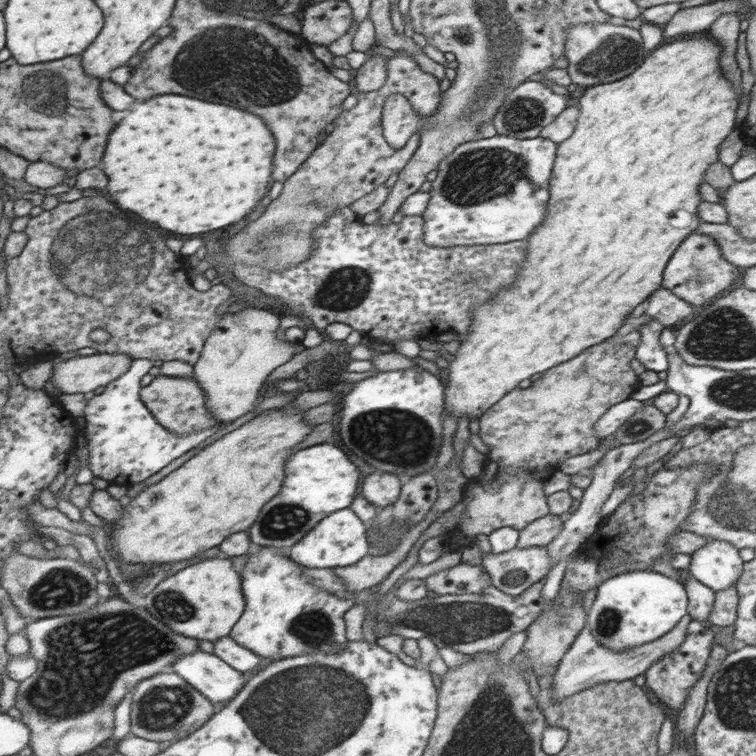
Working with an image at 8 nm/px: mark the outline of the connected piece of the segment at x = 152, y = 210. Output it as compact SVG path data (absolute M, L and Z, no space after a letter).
M163 94L159 98L151 98L147 102L141 102L135 110L129 110L127 116L121 120L121 124L115 128L115 134L109 138L109 148L107 148L107 158L102 158L102 168L109 176L109 194L115 198L115 202L131 212L141 214L145 220L159 224L165 230L177 232L177 234L203 234L203 232L213 232L231 224L241 222L247 214L251 214L251 208L259 202L259 198L267 192L269 184L273 182L271 178L271 156L273 156L273 138L261 118L253 116L251 112L223 106L223 104L213 104L181 94Z

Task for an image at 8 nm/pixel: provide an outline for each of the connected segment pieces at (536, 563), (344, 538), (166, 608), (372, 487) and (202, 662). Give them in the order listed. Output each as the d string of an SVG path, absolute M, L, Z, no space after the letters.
M539 546L489 553L480 564L490 578L490 584L513 597L541 581L551 568L549 551Z
M351 509L337 510L327 515L310 533L288 547L287 551L295 563L307 568L334 569L338 566L354 565L369 554L371 548L366 540L366 528L367 525L361 523Z
M228 556L205 560L161 582L144 598L144 606L155 618L167 623L179 634L215 643L220 638L230 636L246 610L241 574L241 570Z
M369 474L365 476L360 495L377 509L389 506L397 501L400 485L393 474Z
M197 650L193 654L186 654L174 662L169 671L180 674L212 703L224 704L224 707L238 696L247 683L240 670L214 652Z

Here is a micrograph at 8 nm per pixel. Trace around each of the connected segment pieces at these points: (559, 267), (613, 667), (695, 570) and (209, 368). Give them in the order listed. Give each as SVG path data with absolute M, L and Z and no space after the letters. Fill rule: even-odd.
M691 36L685 40L677 40L671 44L659 46L653 50L645 60L643 66L635 69L635 74L626 74L625 77L615 82L599 84L584 88L583 94L578 99L579 119L574 127L575 134L571 133L571 138L558 142L557 156L553 161L553 170L549 178L549 200L547 200L547 216L545 220L535 228L531 238L527 238L527 258L521 266L519 278L511 284L513 288L507 288L499 292L489 304L479 306L471 318L471 328L465 334L465 339L458 346L453 354L453 361L442 371L447 386L445 386L445 400L447 400L447 412L456 419L457 416L476 417L487 410L487 406L496 404L505 392L513 390L517 382L529 378L531 374L545 372L547 368L553 368L555 364L561 364L577 357L582 350L593 345L598 345L610 336L615 334L615 330L622 325L634 306L641 304L645 298L649 297L660 287L662 272L671 258L671 254L676 250L681 241L694 232L700 225L697 215L698 205L702 200L698 193L699 185L703 181L705 169L717 160L717 146L725 140L725 136L733 128L735 120L735 108L737 108L737 93L733 90L731 82L723 78L719 70L719 52L721 48L715 44L713 38L709 36ZM673 218L681 218L681 224L669 224Z
M686 613L686 615L683 616L669 632L663 634L662 637L636 646L635 648L629 648L623 652L615 652L610 648L605 648L605 646L598 644L595 638L592 637L587 625L585 625L577 633L571 646L569 646L559 661L559 664L556 666L553 674L553 694L551 694L553 701L559 701L566 696L572 696L592 684L607 681L619 682L622 680L632 680L636 675L639 676L639 674L643 674L656 660L673 652L683 642L683 639L687 635L686 628L689 621L691 621L690 613Z
M721 539L707 541L690 554L686 570L713 592L730 589L741 576L741 558L737 547Z
M251 306L247 309L234 309L226 314L225 320L211 334L203 349L201 358L194 366L194 377L202 384L202 389L207 395L207 406L214 417L218 418L218 425L230 423L240 416L251 412L255 407L255 399L262 393L264 380L277 366L291 360L293 354L301 352L304 347L300 343L286 343L275 337L278 327L278 318L266 311L266 308L257 309Z

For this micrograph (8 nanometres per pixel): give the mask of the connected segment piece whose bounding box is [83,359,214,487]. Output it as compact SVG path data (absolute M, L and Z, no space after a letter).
M134 359L131 368L121 378L114 380L111 384L104 386L101 393L93 395L87 401L85 406L84 418L84 438L86 448L89 448L89 468L95 474L95 477L104 479L109 484L133 486L139 482L147 480L153 474L159 473L166 469L174 461L178 461L183 455L188 454L202 443L206 443L214 430L200 429L199 432L191 434L178 434L163 426L157 418L154 417L153 411L143 402L142 390L143 376L149 374L153 368L151 359Z

